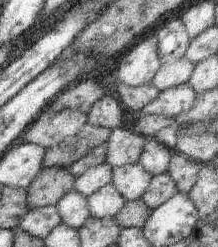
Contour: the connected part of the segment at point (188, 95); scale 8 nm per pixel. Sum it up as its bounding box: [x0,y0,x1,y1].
[141,83,197,119]

